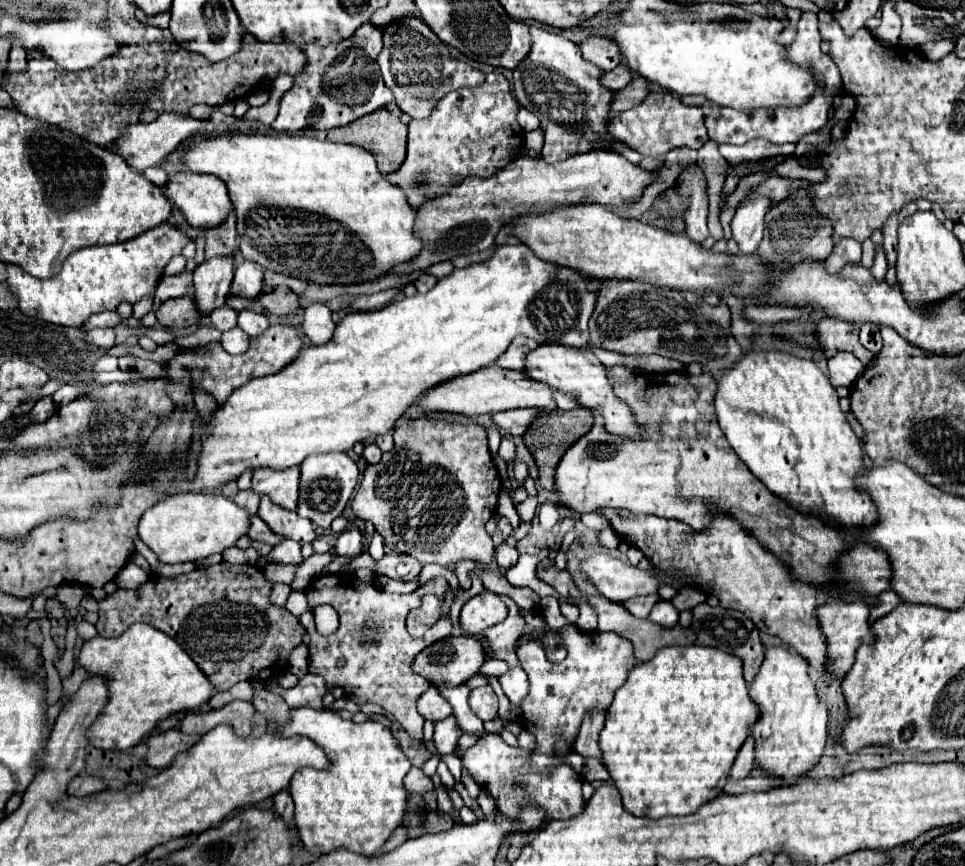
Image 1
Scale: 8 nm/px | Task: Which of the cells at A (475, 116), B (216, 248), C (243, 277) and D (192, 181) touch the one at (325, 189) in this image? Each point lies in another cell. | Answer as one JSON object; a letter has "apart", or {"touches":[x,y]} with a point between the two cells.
{"A":{"touches":[401,188]},"B":{"touches":[236,229]},"C":{"touches":[254,261]},"D":{"touches":[217,178]}}

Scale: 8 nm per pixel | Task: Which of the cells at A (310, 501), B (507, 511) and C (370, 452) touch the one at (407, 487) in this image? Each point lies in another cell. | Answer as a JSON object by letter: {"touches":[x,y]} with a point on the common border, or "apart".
{"A":{"touches":[354,490]},"B":{"touches":[497,501]},"C":{"touches":[379,460]}}

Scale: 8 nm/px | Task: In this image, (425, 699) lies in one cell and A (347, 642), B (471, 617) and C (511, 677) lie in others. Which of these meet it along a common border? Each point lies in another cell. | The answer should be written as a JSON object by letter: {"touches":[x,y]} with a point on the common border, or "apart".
{"A":{"touches":[416,703]},"B":"apart","C":"apart"}

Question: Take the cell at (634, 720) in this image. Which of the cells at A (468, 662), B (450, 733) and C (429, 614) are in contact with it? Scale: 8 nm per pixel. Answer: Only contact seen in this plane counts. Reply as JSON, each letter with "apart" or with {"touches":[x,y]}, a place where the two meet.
{"A":"apart","B":"apart","C":"apart"}

